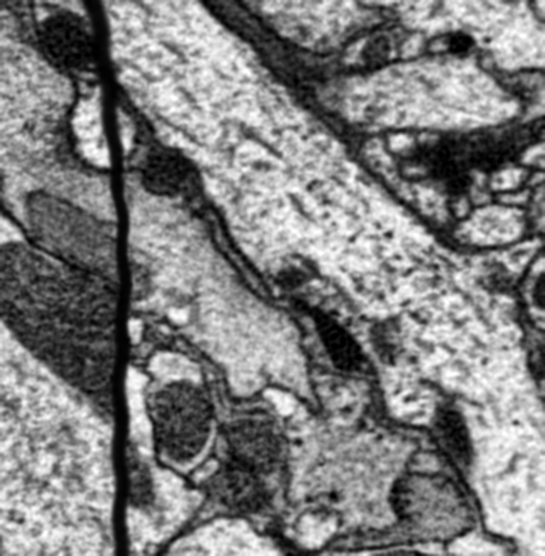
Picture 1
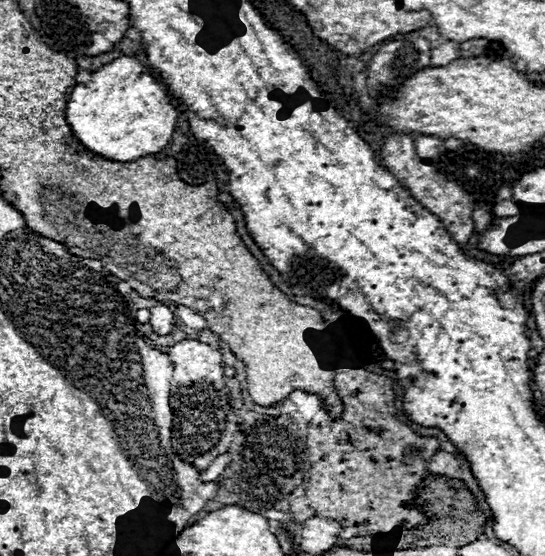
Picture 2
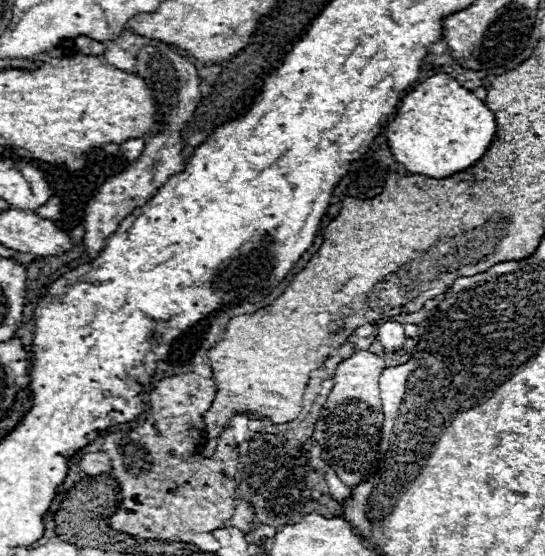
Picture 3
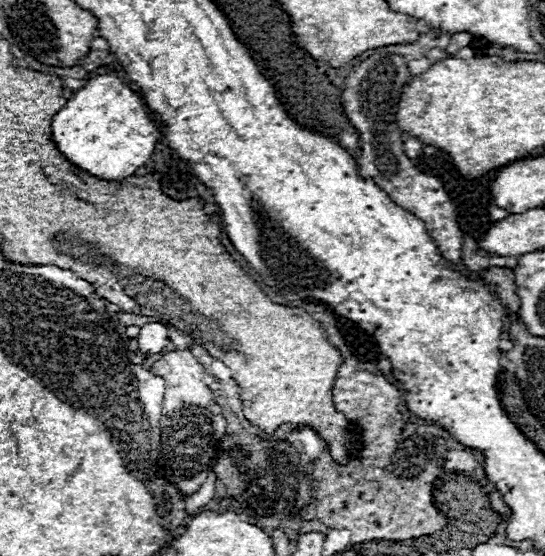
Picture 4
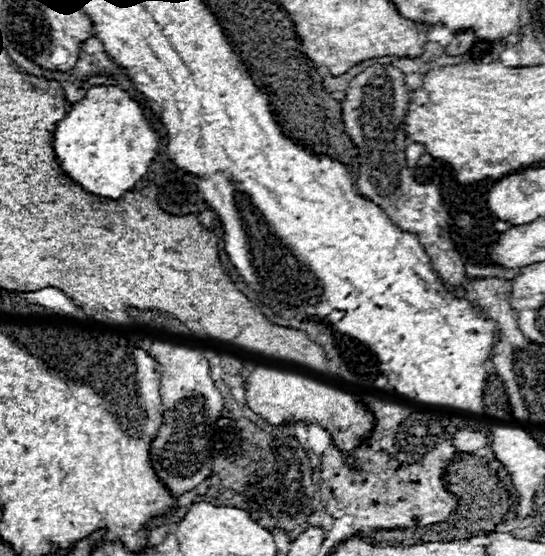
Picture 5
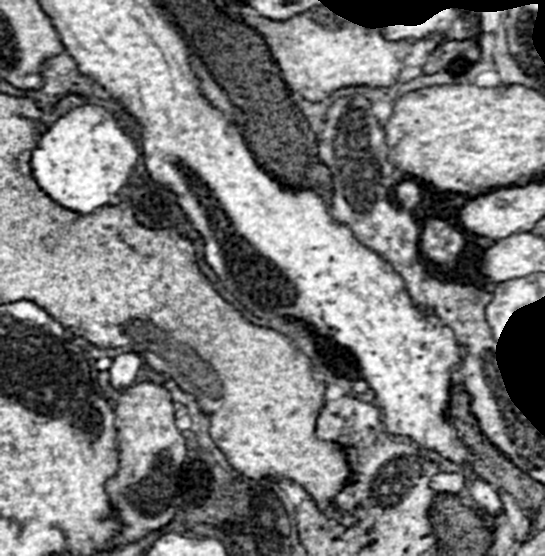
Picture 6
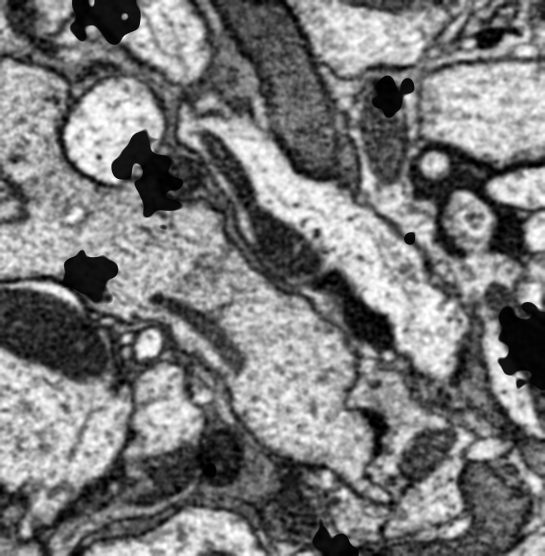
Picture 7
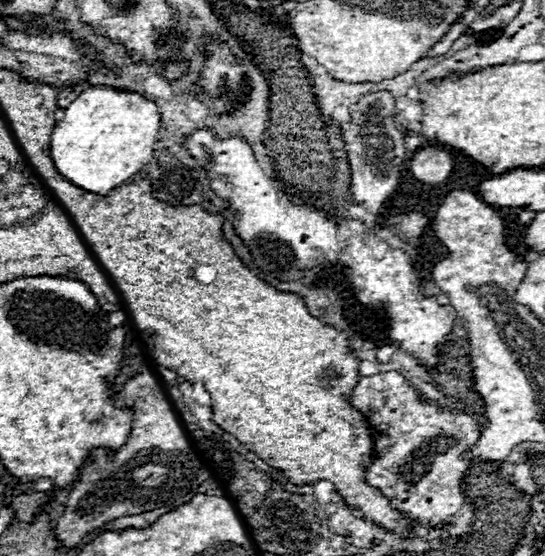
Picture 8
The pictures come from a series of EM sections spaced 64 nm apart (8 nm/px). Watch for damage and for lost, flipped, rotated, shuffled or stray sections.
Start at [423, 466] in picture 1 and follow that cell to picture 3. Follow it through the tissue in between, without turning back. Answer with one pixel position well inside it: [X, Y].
[95, 464]

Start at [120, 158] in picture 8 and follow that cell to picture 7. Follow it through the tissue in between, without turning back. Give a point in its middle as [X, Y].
[117, 127]

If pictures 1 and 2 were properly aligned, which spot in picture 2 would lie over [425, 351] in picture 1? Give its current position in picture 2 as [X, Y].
[440, 356]

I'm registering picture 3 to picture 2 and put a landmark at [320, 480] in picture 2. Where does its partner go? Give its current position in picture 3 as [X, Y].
[226, 487]

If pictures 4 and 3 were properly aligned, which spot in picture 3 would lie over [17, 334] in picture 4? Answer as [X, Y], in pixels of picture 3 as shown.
[527, 334]

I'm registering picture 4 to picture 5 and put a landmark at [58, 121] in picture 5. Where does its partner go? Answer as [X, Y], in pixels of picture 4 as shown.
[59, 111]

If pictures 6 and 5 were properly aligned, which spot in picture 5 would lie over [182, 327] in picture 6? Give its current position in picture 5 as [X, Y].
[204, 325]

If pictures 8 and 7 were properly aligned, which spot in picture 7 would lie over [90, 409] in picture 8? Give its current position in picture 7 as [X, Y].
[78, 416]

